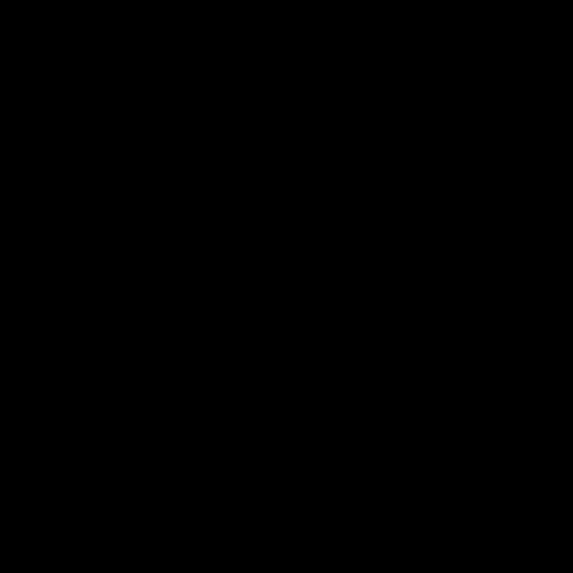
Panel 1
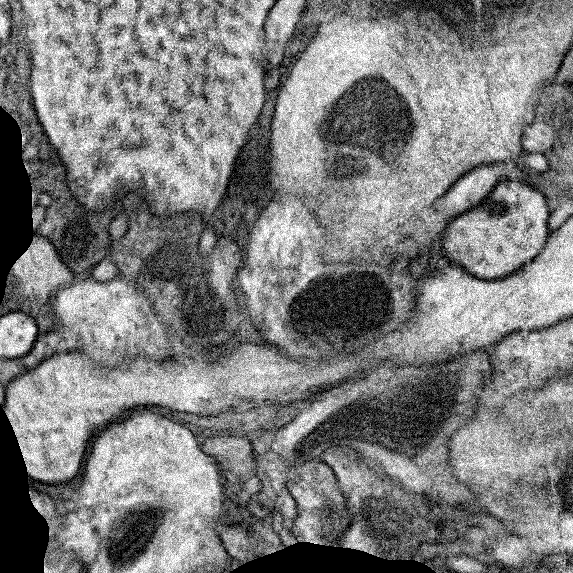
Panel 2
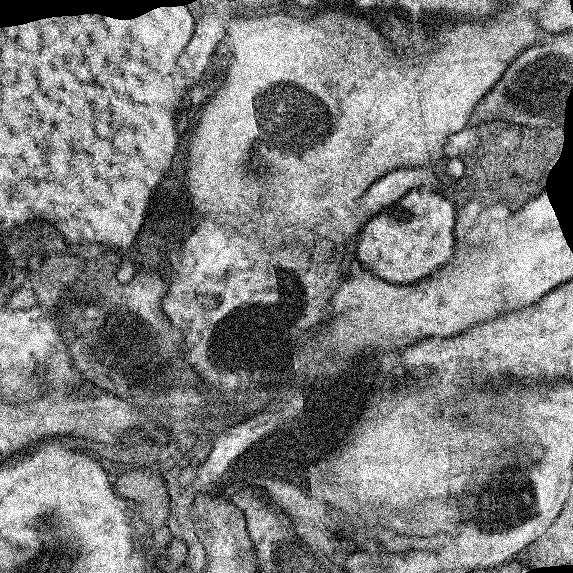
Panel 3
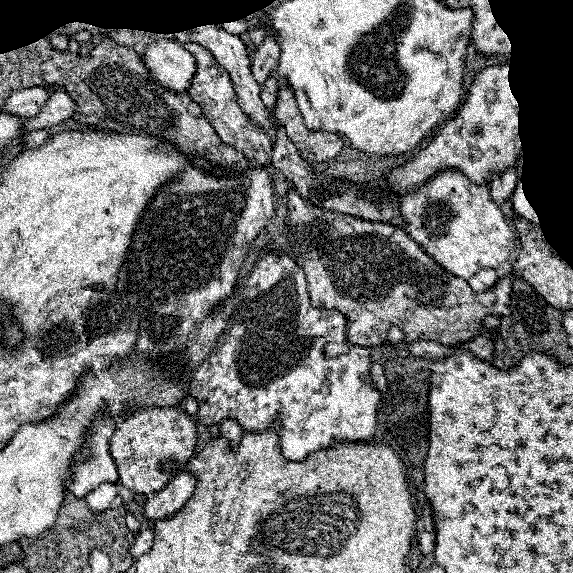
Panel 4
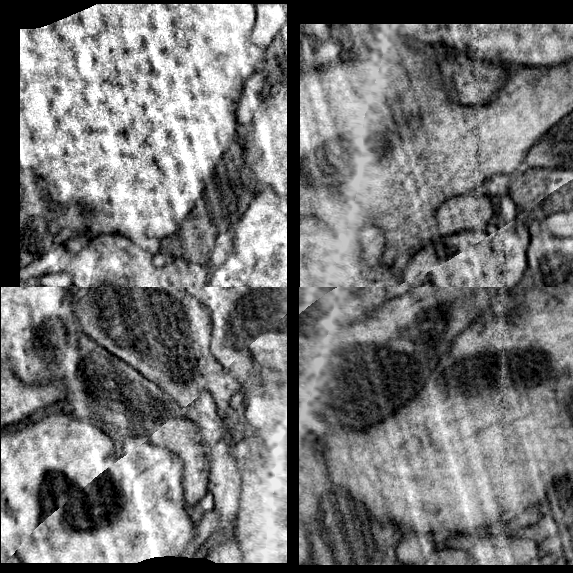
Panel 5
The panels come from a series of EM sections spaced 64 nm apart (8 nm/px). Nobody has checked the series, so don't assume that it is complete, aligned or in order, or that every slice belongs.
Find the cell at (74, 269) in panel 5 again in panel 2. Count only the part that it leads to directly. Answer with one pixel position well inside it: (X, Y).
(196, 297)

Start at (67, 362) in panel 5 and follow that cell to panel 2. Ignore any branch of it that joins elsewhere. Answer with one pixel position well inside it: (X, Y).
(115, 322)

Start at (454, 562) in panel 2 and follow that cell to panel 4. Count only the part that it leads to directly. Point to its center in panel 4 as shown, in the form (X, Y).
(27, 102)

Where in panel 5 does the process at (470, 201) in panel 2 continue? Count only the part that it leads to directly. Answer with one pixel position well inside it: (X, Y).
(470, 212)

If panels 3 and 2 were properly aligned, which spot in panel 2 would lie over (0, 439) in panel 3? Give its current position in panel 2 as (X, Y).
(93, 413)

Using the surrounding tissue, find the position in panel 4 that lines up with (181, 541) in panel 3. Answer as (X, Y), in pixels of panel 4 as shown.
(269, 105)

